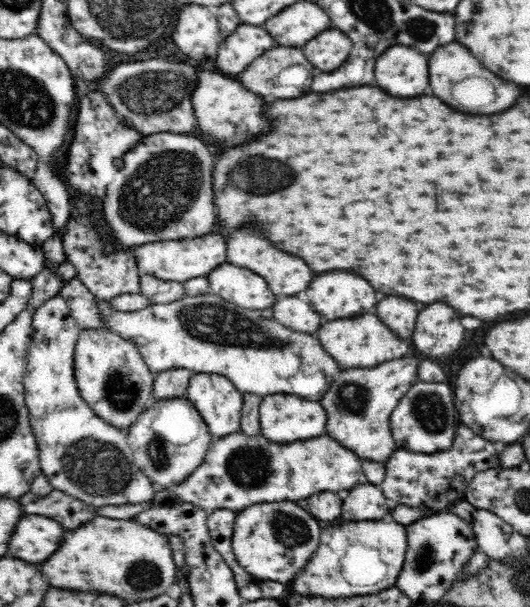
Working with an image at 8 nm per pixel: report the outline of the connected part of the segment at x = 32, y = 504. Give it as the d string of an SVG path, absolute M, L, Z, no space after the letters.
M51 490L47 496L37 496L31 491L23 494L18 499L27 514L39 514L39 516L49 516L57 520L63 528L79 528L87 520L96 516L96 507L69 496L60 490Z

